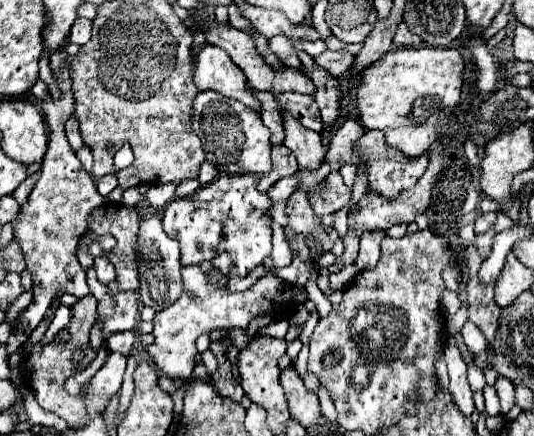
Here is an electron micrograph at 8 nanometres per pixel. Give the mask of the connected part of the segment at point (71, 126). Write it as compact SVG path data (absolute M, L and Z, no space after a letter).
M74 116L69 118L69 120L66 122L65 133L67 138L69 138L71 148L77 152L77 150L83 146L83 139L79 131L79 123Z

